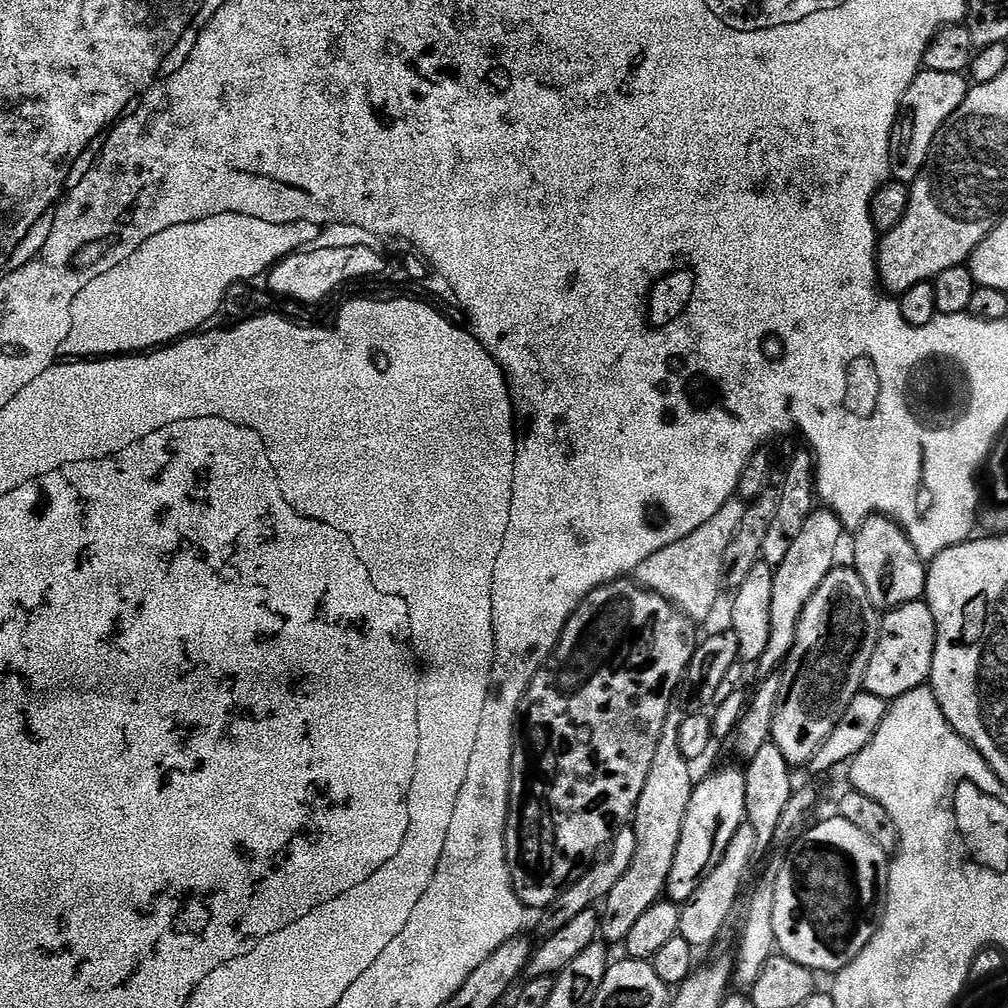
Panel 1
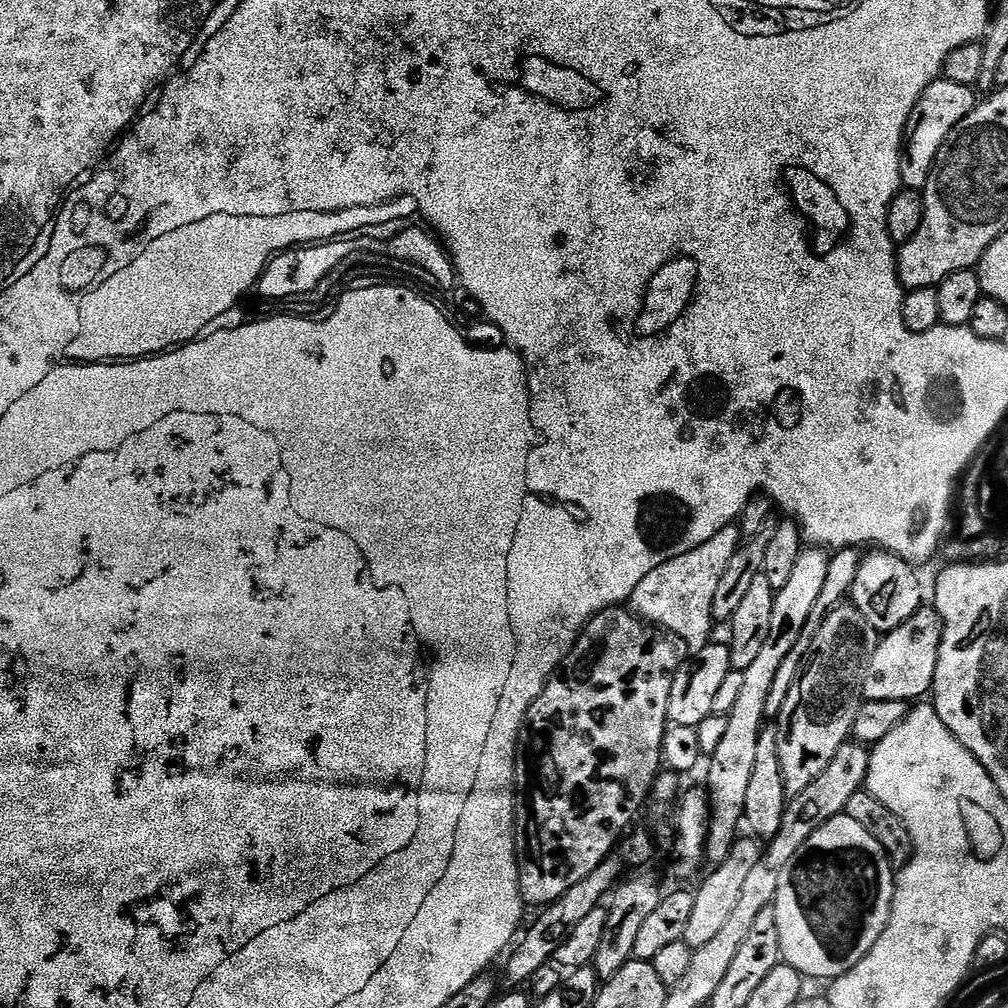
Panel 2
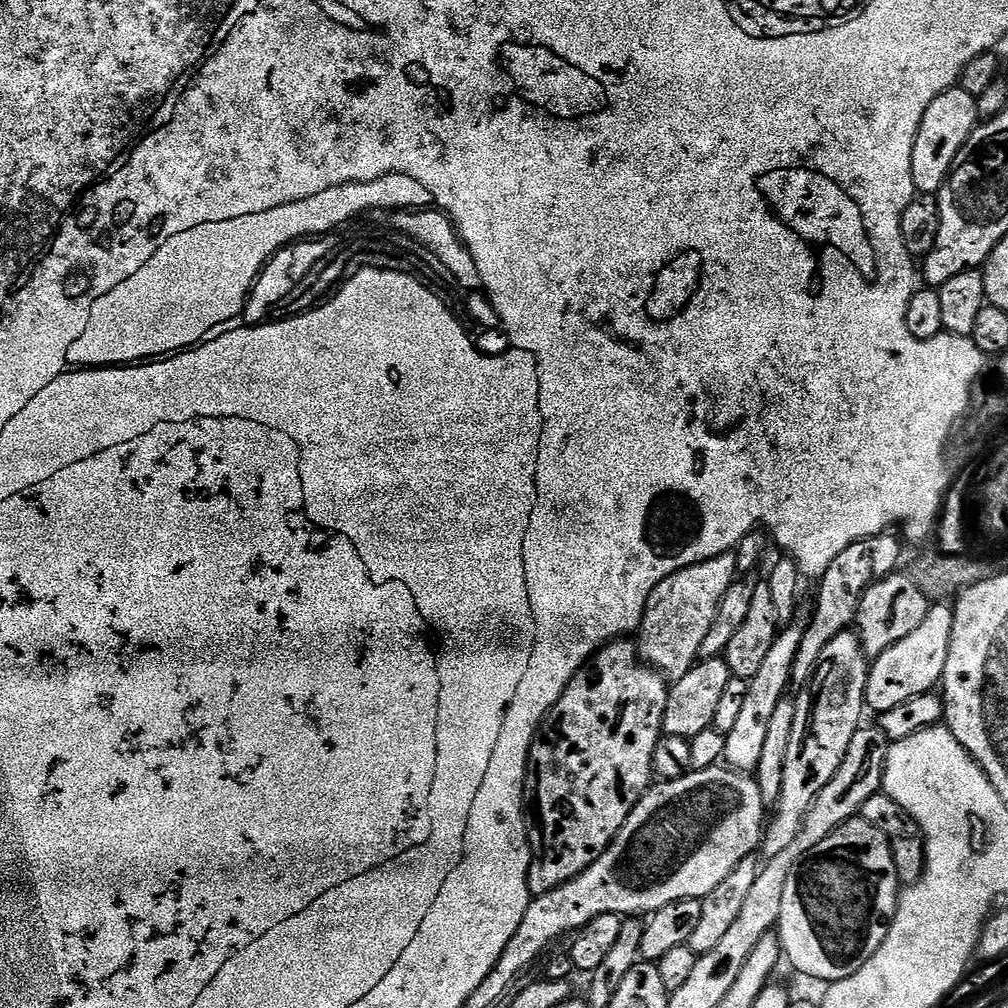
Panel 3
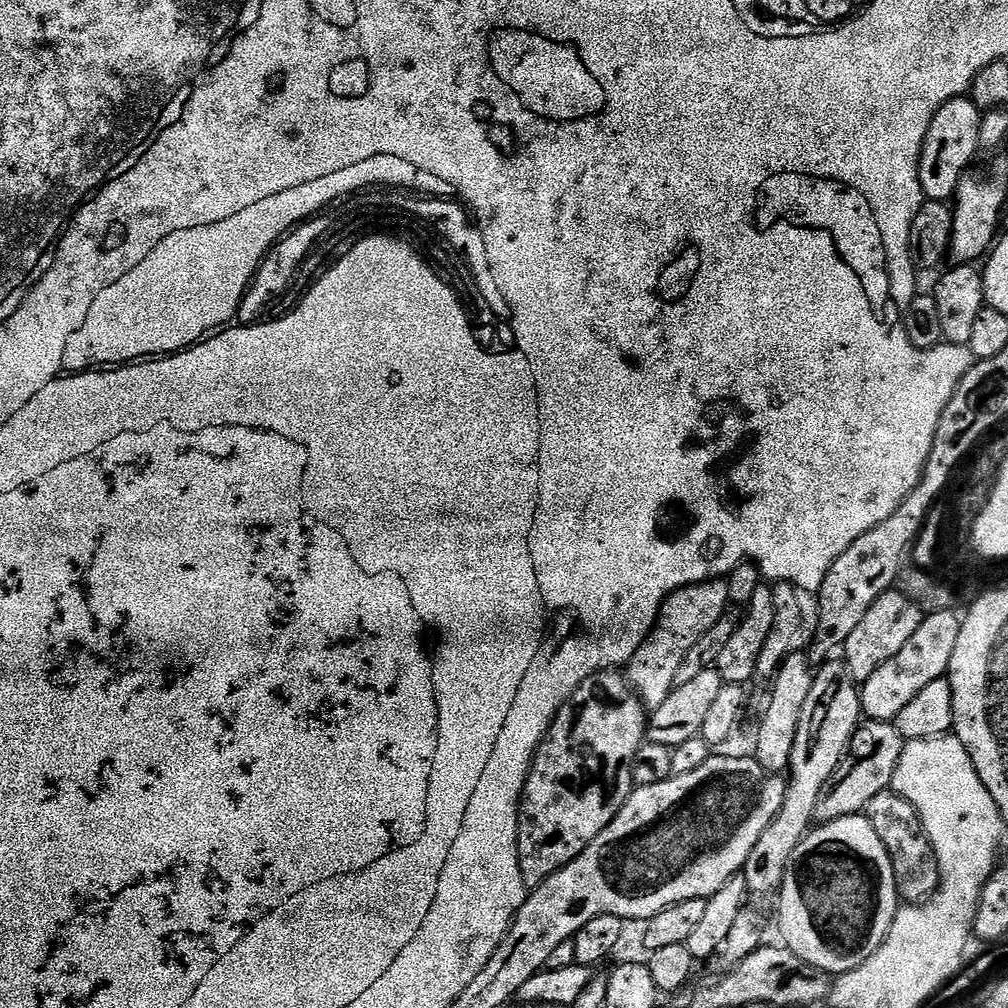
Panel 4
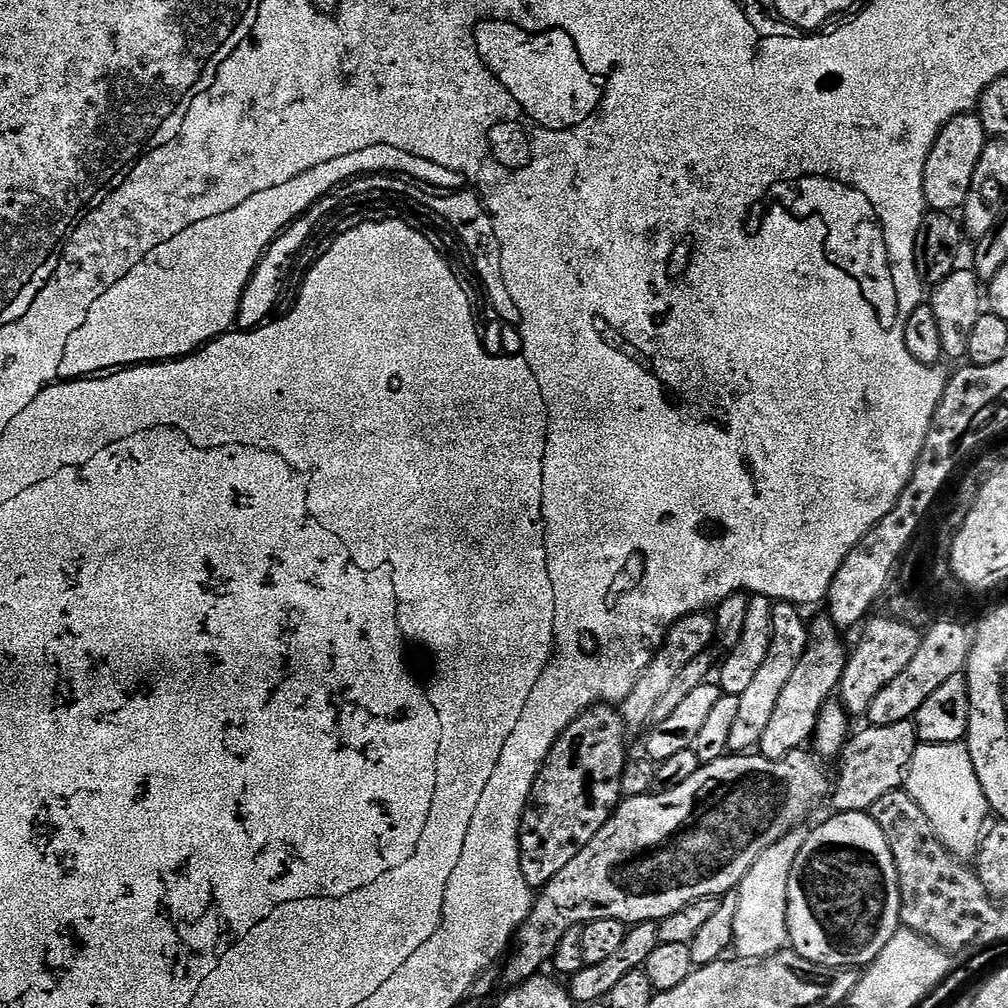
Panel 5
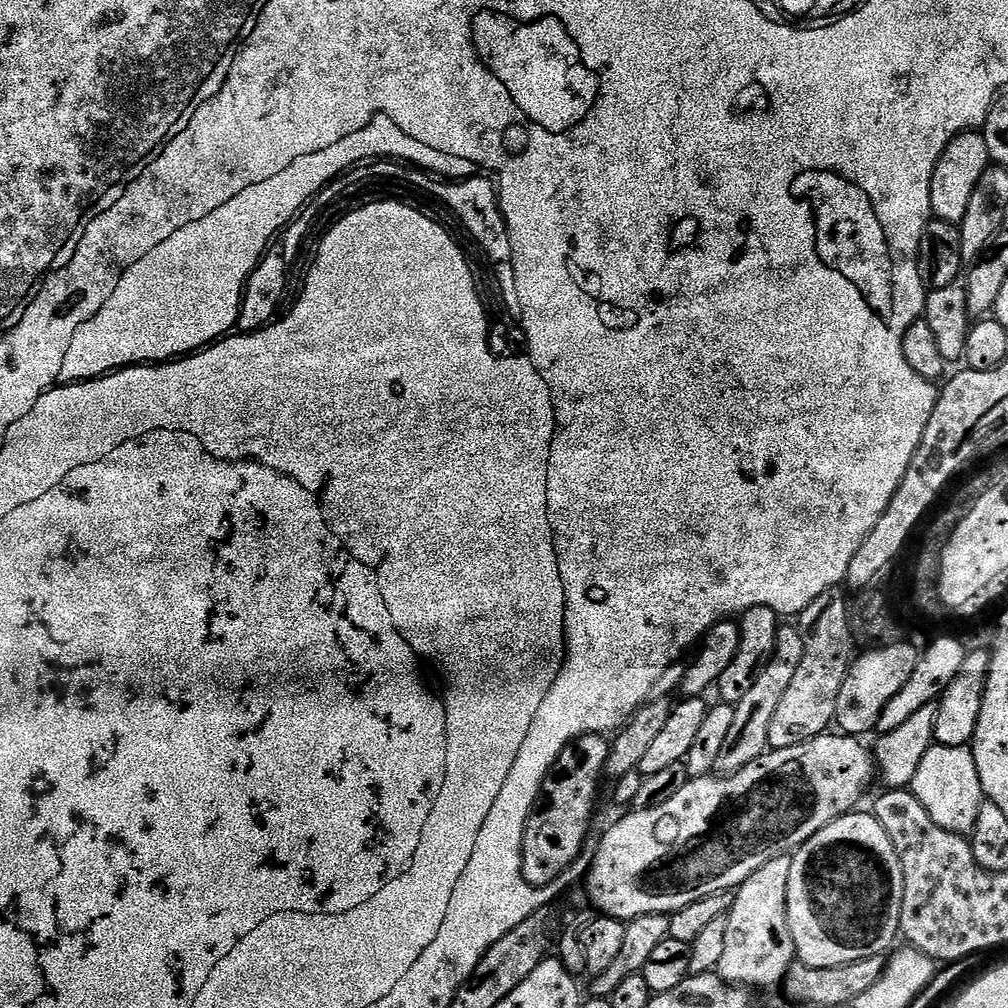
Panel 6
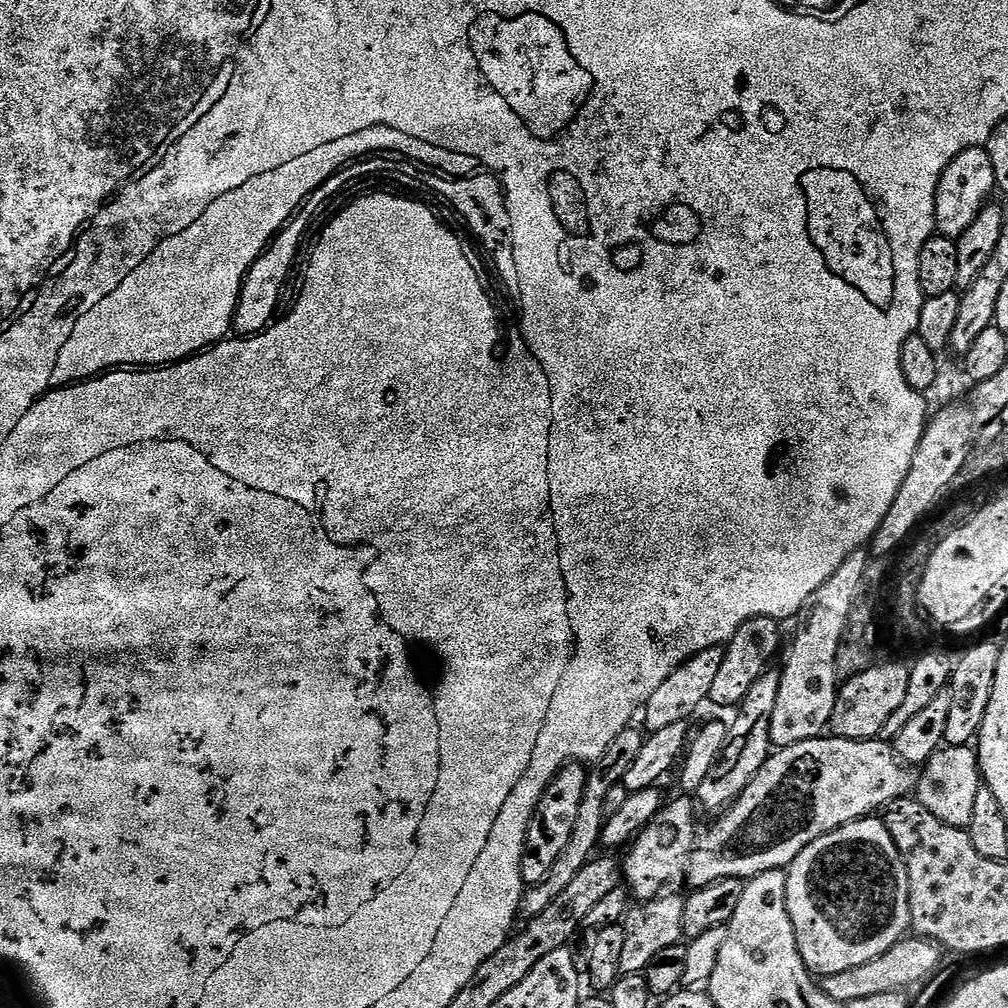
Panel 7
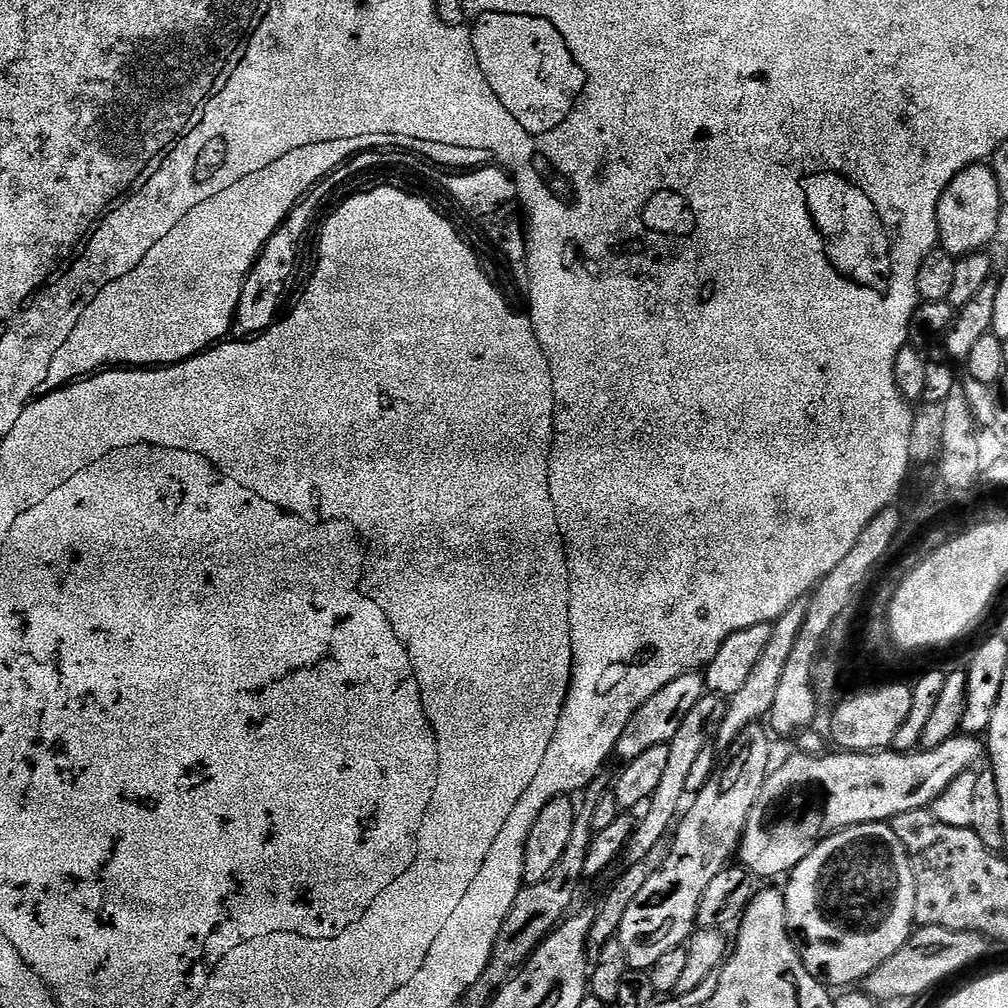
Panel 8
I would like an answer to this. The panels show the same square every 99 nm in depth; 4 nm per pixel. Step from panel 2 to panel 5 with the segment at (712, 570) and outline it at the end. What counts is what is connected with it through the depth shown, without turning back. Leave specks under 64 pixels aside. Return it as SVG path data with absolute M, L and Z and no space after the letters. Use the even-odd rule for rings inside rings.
M706 612L692 613L683 616L678 623L669 630L668 636L656 652L656 656L646 666L646 670L634 682L634 690L619 705L618 711L624 718L624 723L629 729L640 728L651 721L654 714L654 706L662 699L662 694L666 694L666 689L674 683L674 678L686 666L686 662L697 662L700 654L715 641L715 619Z

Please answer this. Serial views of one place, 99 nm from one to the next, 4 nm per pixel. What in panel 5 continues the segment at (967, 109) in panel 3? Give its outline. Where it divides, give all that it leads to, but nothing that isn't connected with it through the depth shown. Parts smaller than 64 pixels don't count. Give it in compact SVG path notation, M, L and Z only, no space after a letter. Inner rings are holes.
M979 115L955 116L953 120L944 124L944 129L938 134L926 158L924 171L924 203L931 211L952 214L963 207L970 191L974 168L989 141L990 137L985 132Z

